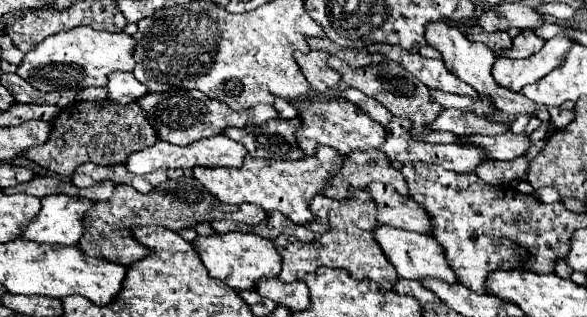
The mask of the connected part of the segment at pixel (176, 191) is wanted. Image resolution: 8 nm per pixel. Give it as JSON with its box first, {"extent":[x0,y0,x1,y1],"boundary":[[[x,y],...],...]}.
{"extent":[78,177,266,267],"boundary":[[[182,177],[182,179],[168,179],[160,187],[152,189],[148,195],[138,193],[130,185],[116,185],[110,199],[96,203],[90,207],[90,213],[84,217],[86,231],[82,235],[82,241],[78,241],[78,247],[90,255],[100,257],[112,263],[122,263],[124,267],[130,263],[136,263],[138,259],[146,257],[150,249],[142,247],[138,241],[132,239],[130,227],[134,225],[160,225],[172,231],[194,227],[198,221],[214,221],[214,219],[232,219],[246,225],[258,225],[266,219],[264,209],[260,205],[226,205],[220,203],[216,197],[212,197],[208,191],[202,189],[194,177]]]}

